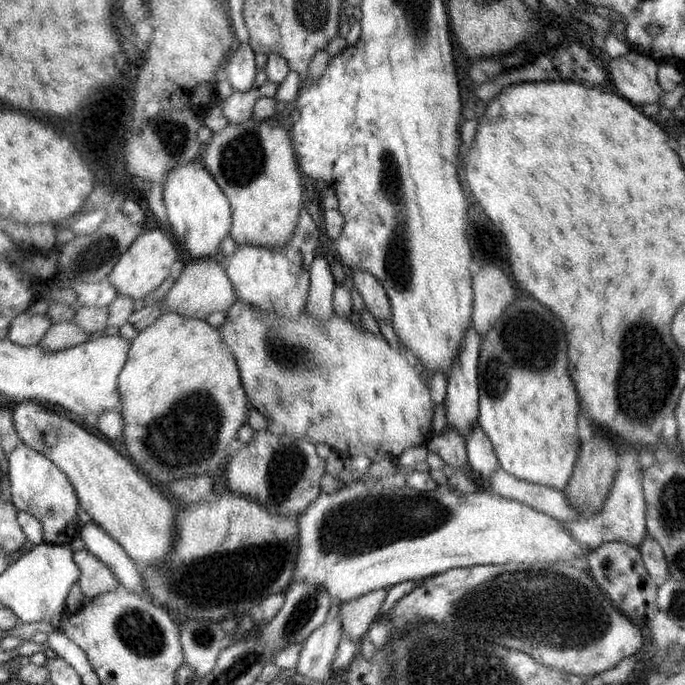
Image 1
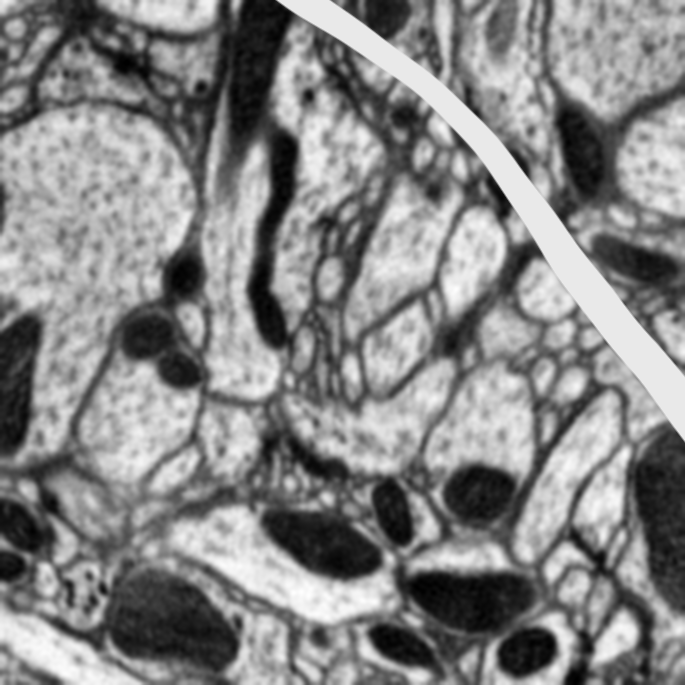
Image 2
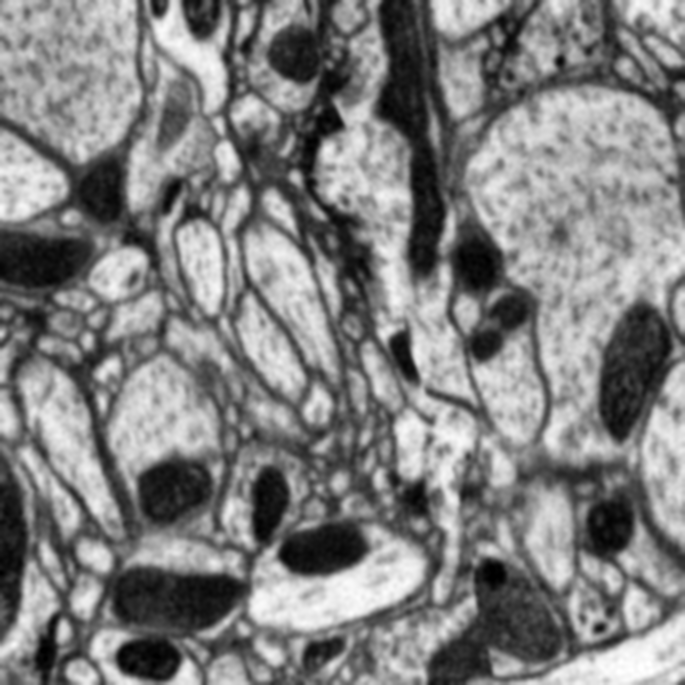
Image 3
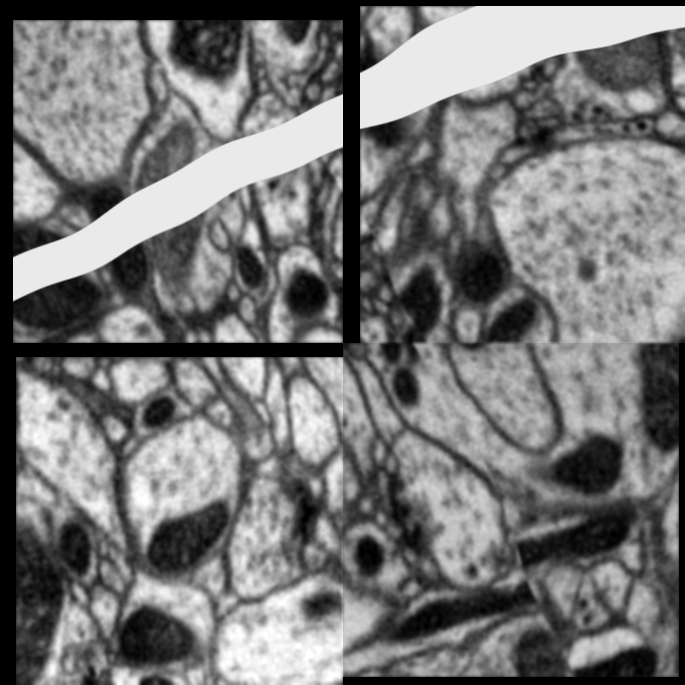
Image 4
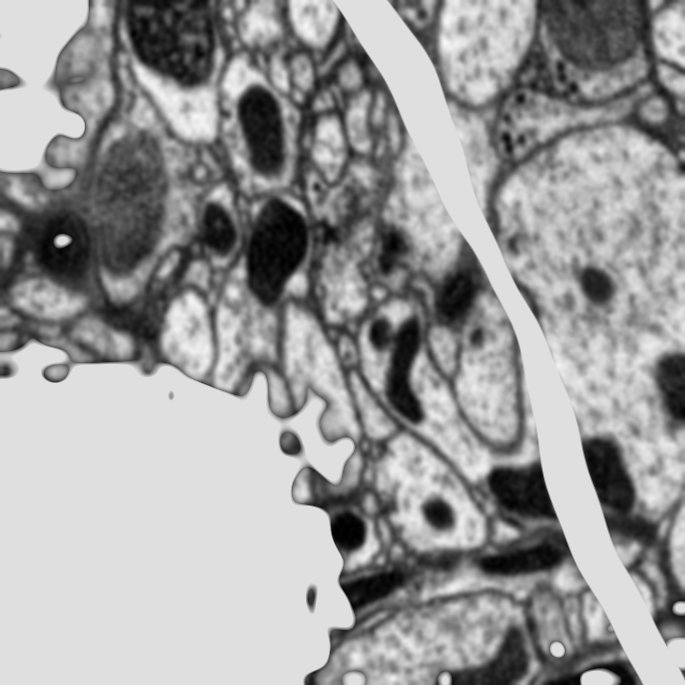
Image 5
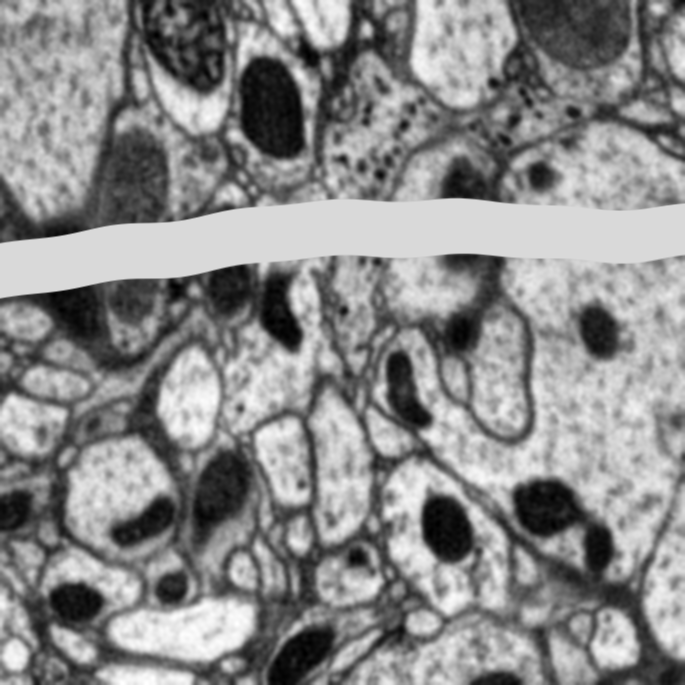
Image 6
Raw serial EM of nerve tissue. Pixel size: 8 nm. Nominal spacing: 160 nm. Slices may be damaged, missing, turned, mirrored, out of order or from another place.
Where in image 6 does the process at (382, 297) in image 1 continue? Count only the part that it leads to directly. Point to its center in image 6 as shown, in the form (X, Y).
(390, 441)

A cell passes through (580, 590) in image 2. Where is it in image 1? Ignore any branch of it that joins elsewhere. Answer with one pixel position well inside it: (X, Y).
(96, 577)

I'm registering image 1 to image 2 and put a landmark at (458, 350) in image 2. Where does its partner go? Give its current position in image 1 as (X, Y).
(201, 309)

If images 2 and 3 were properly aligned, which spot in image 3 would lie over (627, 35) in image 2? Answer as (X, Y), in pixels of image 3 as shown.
(62, 72)

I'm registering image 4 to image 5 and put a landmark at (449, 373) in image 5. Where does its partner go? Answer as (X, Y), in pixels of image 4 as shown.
(444, 354)

